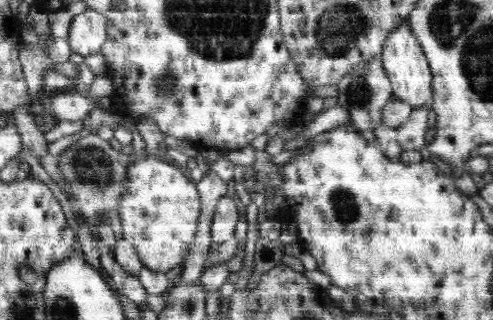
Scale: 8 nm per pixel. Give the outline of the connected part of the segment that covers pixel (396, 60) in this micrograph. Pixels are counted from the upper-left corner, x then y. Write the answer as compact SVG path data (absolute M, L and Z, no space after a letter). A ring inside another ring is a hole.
M407 17L403 18L401 24L387 36L381 52L381 60L383 60L385 73L391 81L394 98L404 100L414 108L431 107L433 75L425 53L408 26Z

